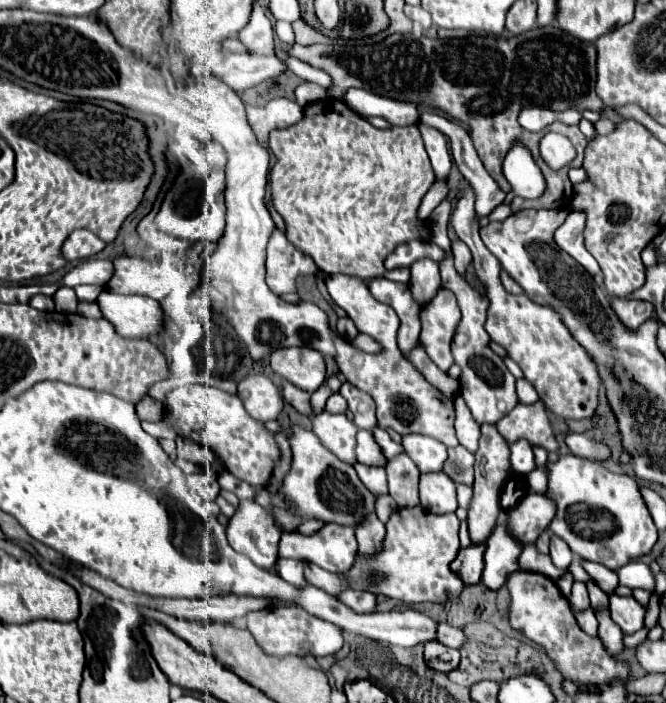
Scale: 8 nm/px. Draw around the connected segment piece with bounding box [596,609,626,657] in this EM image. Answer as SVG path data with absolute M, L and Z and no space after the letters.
M606 609L596 611L596 617L598 617L598 623L600 623L600 631L602 631L602 635L598 635L598 637L604 645L604 649L610 651L610 655L618 657L626 649L622 629L610 619L610 613Z

